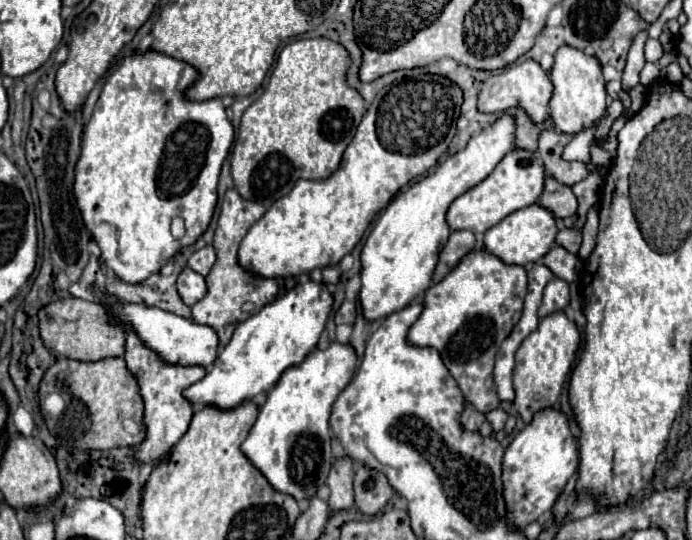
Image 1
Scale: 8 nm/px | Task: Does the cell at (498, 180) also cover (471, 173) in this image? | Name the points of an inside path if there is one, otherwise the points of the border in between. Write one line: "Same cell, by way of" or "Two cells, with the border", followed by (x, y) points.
Two cells, with the border (458, 198), (464, 192), (468, 192), (470, 188), (474, 188), (476, 184), (480, 184), (484, 178), (487, 178), (507, 154)

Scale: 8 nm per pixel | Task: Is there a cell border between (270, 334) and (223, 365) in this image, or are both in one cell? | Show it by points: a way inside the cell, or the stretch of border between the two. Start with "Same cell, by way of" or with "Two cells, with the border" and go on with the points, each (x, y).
Same cell, by way of (252, 367), (243, 369)

